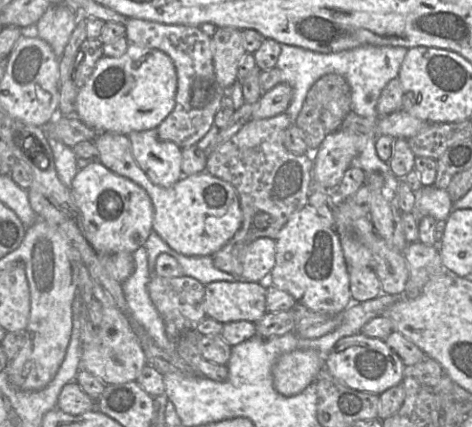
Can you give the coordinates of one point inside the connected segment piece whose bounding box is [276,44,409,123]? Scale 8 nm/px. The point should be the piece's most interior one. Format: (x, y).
(367, 69)

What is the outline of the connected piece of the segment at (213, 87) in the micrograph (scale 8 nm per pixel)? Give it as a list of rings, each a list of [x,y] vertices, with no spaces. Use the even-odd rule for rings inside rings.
[[[128,18],[125,23],[125,28],[125,36],[129,43],[163,51],[172,59],[176,68],[177,91],[175,107],[157,127],[159,137],[163,140],[174,142],[181,149],[196,145],[214,124],[214,118],[220,107],[221,101],[227,94],[226,89],[218,83],[216,78],[212,51],[212,37],[206,35],[200,26],[164,24],[137,18]]]

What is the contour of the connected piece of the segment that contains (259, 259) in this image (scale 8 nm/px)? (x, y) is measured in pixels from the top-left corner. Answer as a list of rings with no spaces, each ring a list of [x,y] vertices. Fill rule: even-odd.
[[[261,237],[246,246],[240,279],[247,282],[266,283],[276,261],[276,242]]]

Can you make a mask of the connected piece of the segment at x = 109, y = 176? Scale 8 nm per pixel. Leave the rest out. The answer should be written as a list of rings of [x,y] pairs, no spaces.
[[[92,161],[86,167],[78,169],[70,190],[81,211],[87,238],[98,253],[133,253],[145,245],[153,230],[153,204],[140,185],[112,172],[100,161]]]

